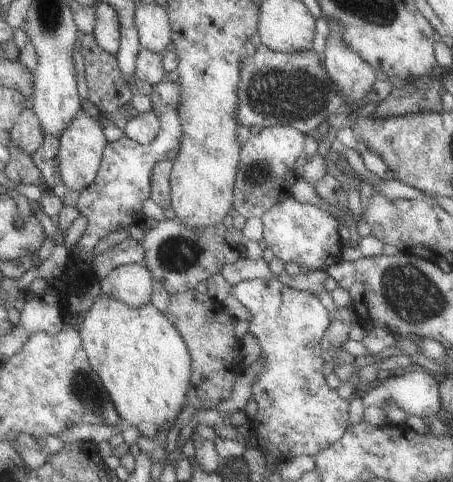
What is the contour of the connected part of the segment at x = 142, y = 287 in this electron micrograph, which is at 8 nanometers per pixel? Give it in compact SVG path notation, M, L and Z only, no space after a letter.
M128 263L113 268L99 281L101 292L130 307L150 304L152 273L144 263Z

